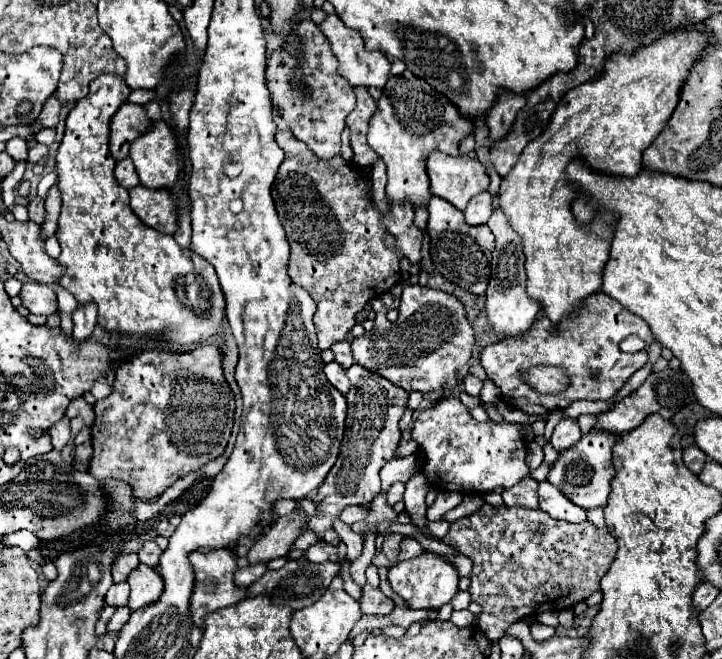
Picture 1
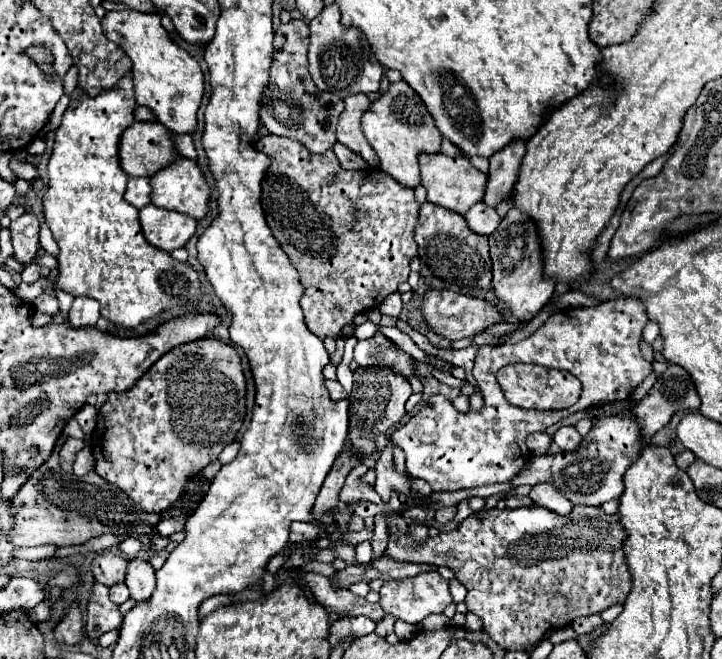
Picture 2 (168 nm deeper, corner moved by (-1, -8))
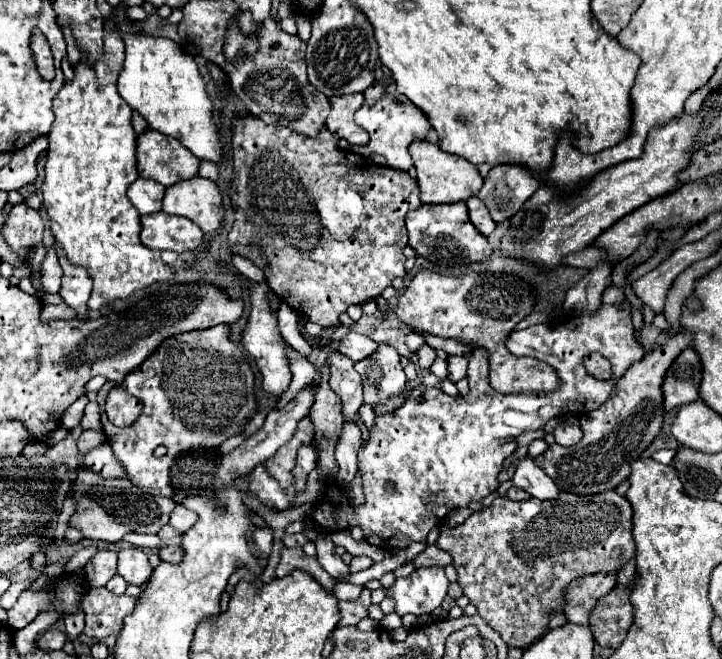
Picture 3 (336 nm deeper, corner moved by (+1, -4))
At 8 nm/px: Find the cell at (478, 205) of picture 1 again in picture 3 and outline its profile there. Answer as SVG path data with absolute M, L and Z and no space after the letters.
M472 197L466 201L468 205L468 213L470 213L470 221L474 223L474 227L482 233L482 235L490 235L496 227L496 223L492 221L488 209L484 207L484 203L478 197Z

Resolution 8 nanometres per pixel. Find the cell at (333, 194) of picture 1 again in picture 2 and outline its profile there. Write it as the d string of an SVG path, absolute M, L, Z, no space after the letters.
M264 135L254 145L256 151L270 157L270 167L262 179L262 209L274 239L288 255L290 263L300 275L304 295L300 307L304 311L306 327L320 339L338 339L342 327L352 323L356 313L378 307L398 285L408 279L410 259L416 257L414 225L418 219L418 203L410 187L402 187L380 169L372 171L346 171L340 167L334 151L322 155L310 153L302 143Z

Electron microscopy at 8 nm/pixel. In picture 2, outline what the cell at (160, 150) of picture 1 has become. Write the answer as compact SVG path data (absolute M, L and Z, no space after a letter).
M180 157L172 163L172 167L166 167L162 171L158 171L158 175L150 177L150 183L154 187L154 193L152 193L152 205L156 207L162 207L162 209L168 209L168 211L178 211L178 213L184 213L184 215L190 215L194 219L202 219L208 215L210 207L210 187L200 171L200 167L186 159L186 157Z

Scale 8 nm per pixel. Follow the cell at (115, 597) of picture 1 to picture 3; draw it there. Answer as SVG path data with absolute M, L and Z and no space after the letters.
M114 575L114 577L106 583L106 589L108 589L110 593L114 593L114 595L124 595L126 587L128 587L128 583L126 583L120 575Z

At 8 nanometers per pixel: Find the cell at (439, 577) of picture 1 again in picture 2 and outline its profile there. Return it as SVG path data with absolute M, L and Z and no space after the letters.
M430 571L406 579L392 579L386 581L380 589L380 607L384 609L384 613L390 613L406 623L420 623L430 613L442 613L448 603L452 603L448 581L442 579L438 571Z

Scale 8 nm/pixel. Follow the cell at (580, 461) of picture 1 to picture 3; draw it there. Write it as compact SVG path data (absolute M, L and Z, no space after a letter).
M680 331L668 337L654 351L646 353L642 361L634 363L624 379L620 379L610 395L610 399L582 417L582 441L572 447L562 447L558 443L550 445L542 455L534 459L538 467L554 479L560 491L576 495L596 495L602 491L616 489L628 475L630 465L640 457L640 453L654 441L662 427L662 379L670 363L690 345L690 335Z

